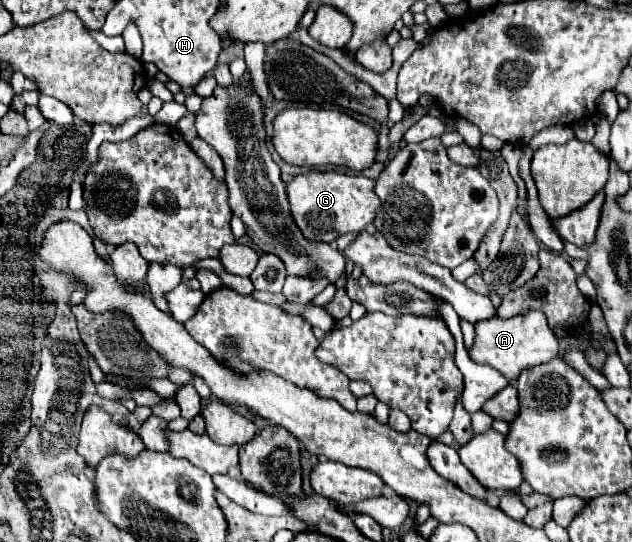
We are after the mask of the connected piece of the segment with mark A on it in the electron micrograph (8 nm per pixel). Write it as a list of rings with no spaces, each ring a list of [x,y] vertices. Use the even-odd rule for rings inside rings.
[[[526,311],[512,319],[494,317],[494,319],[476,323],[476,341],[470,349],[472,361],[498,369],[510,381],[518,379],[518,375],[524,369],[536,367],[540,363],[548,363],[556,355],[558,355],[558,339],[540,311]]]

